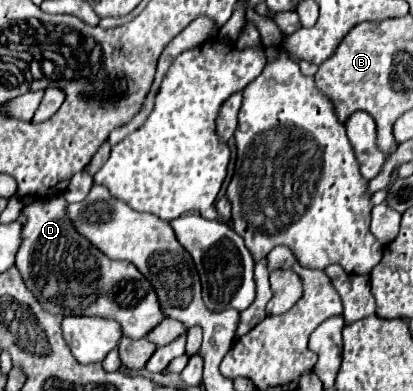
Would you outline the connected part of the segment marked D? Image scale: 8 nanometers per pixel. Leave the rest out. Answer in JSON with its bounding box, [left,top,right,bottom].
[16,198,166,370]

